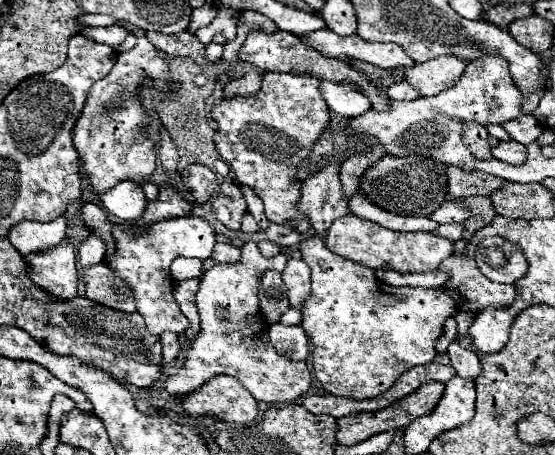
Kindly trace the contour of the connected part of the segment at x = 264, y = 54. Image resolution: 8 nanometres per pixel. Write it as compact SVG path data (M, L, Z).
M258 31L248 33L242 49L240 49L240 59L248 61L252 65L256 65L262 71L276 71L276 73L292 73L292 75L310 75L310 77L322 77L328 81L356 81L356 87L362 87L362 91L368 95L368 99L372 101L374 109L384 109L388 103L388 97L384 93L380 93L362 73L354 71L350 67L350 63L340 61L340 59L330 59L324 57L318 51L312 51L308 47L300 47L300 41L296 39L296 35L286 33L286 31L276 31L272 35L264 35Z

